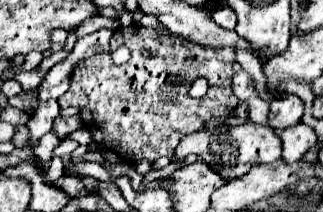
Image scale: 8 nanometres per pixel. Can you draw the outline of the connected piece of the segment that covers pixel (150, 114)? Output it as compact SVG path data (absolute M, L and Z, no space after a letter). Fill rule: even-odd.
M138 24L114 30L110 48L122 44L132 50L132 58L126 64L114 66L108 54L86 58L72 70L68 92L58 98L60 108L76 106L84 126L92 132L94 142L120 154L122 160L156 162L160 156L172 158L178 142L186 134L202 130L212 118L230 118L232 110L238 106L238 98L232 92L234 50L230 46L200 46L176 36L160 42L154 28L142 28ZM144 48L152 50L150 58L142 56ZM198 76L210 82L208 94L202 100L188 96L188 90Z

